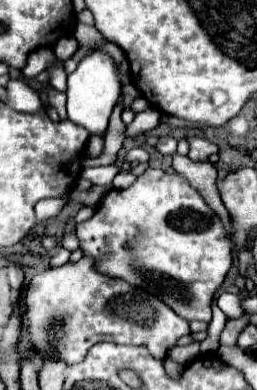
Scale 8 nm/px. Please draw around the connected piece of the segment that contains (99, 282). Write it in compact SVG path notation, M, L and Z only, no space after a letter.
M81 258L75 264L63 264L59 268L49 268L31 278L27 290L21 294L21 302L25 304L25 332L31 346L45 358L61 358L65 364L79 364L87 350L97 342L115 342L115 344L131 344L145 346L153 358L165 358L171 348L175 348L177 340L189 334L189 322L179 318L171 308L163 306L155 296L129 286L125 280L109 278L93 270L91 258Z

